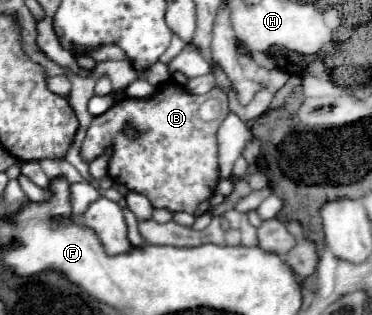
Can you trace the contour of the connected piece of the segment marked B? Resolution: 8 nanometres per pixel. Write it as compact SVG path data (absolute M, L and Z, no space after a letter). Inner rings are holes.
M171 80L171 84L157 88L151 98L123 98L103 116L93 118L81 146L81 158L91 162L111 146L109 176L115 182L145 194L155 208L195 214L199 204L209 200L219 184L217 128L227 114L227 94L221 88L197 96ZM211 98L219 102L219 112L215 118L203 120L201 106ZM127 124L137 130L135 138L125 136Z

